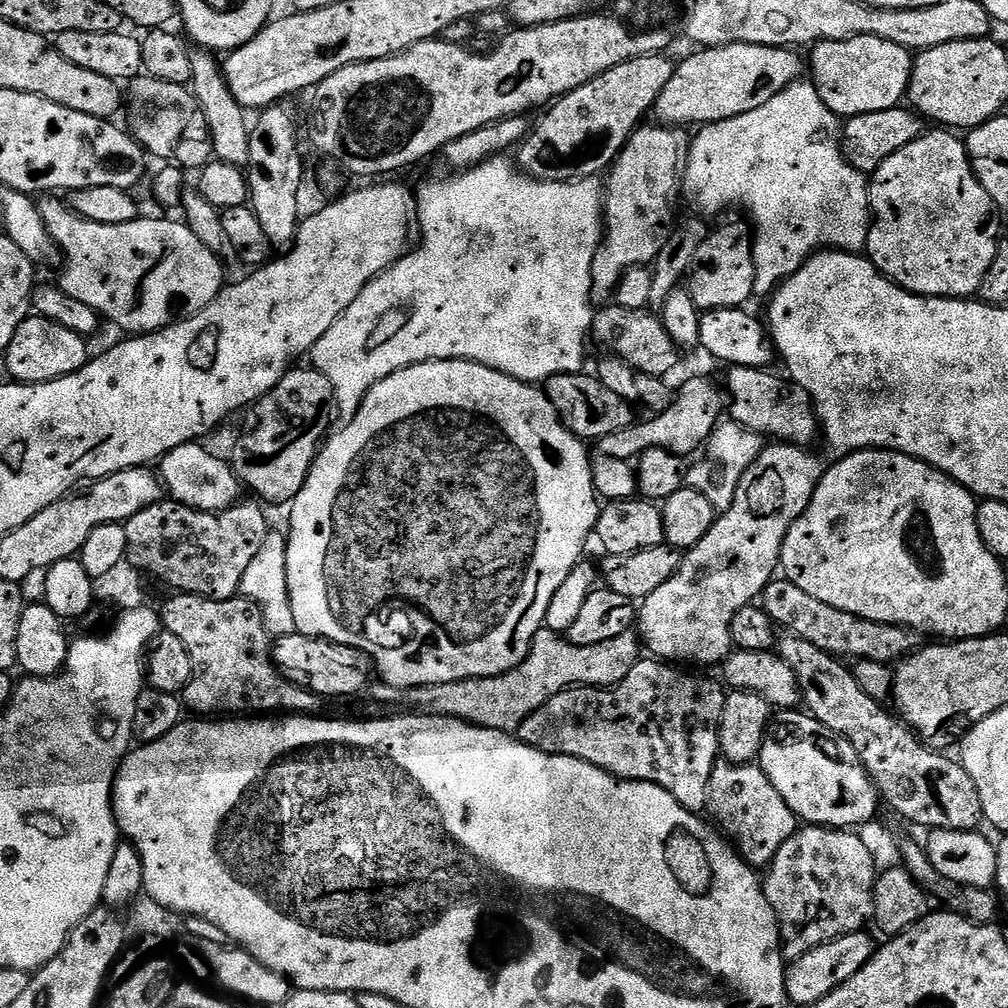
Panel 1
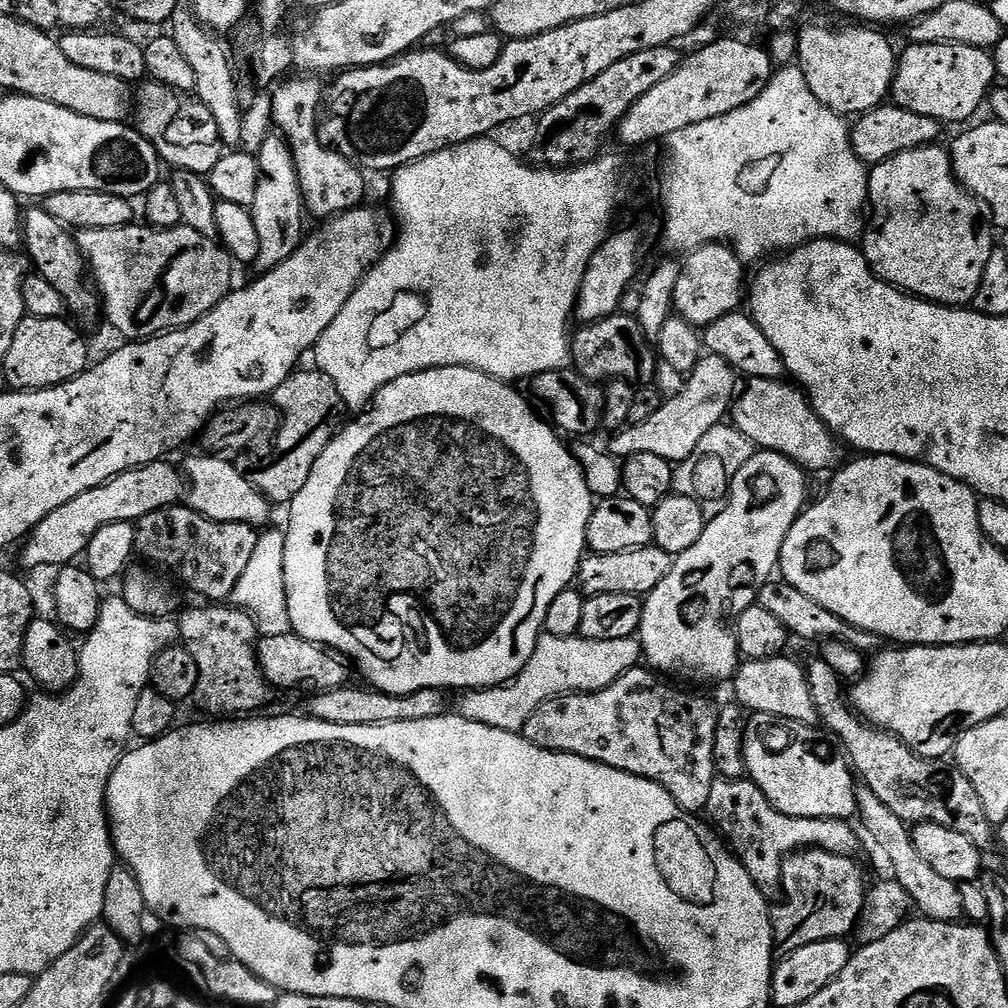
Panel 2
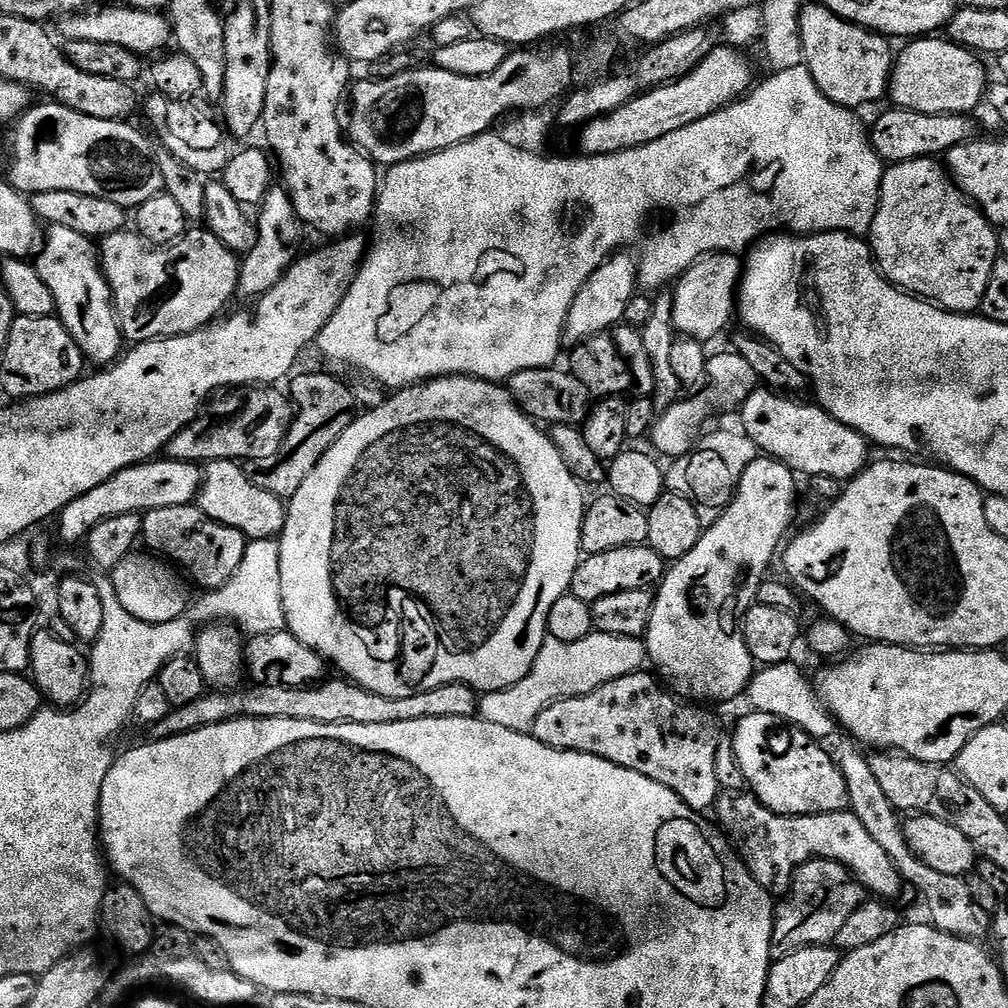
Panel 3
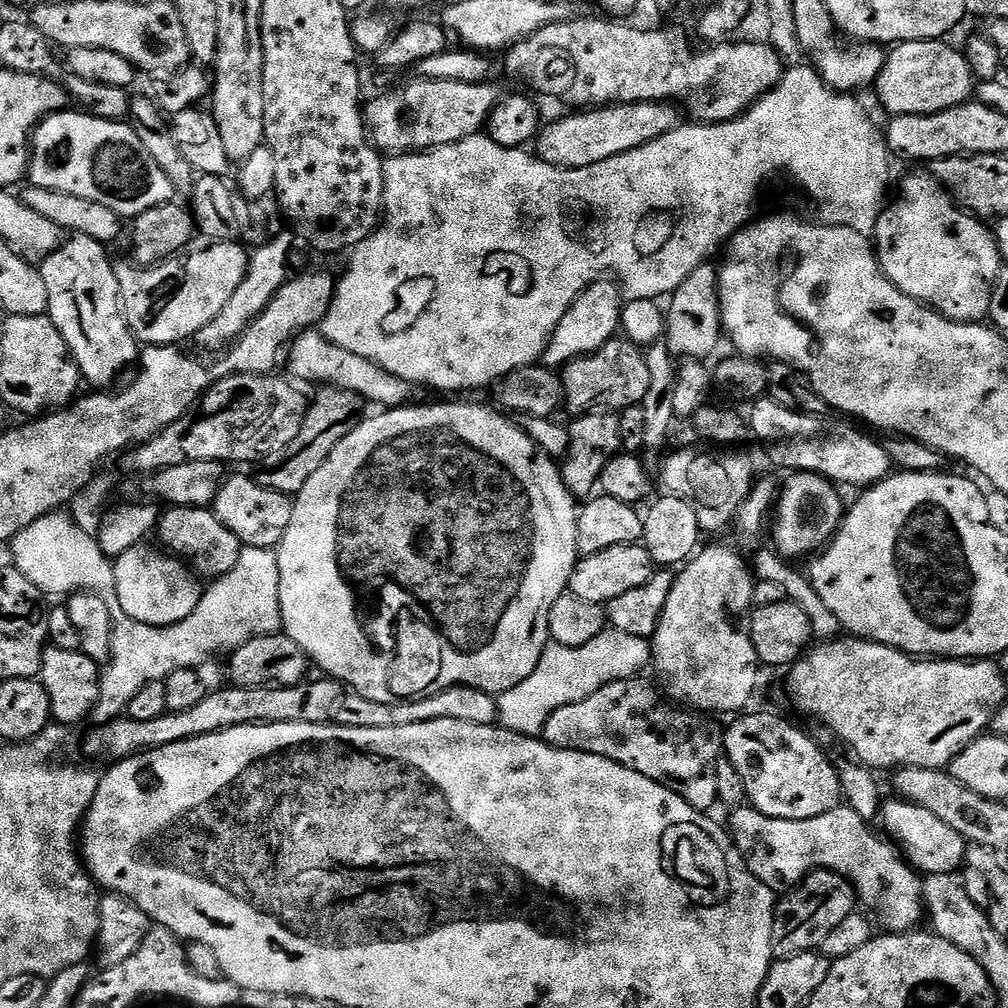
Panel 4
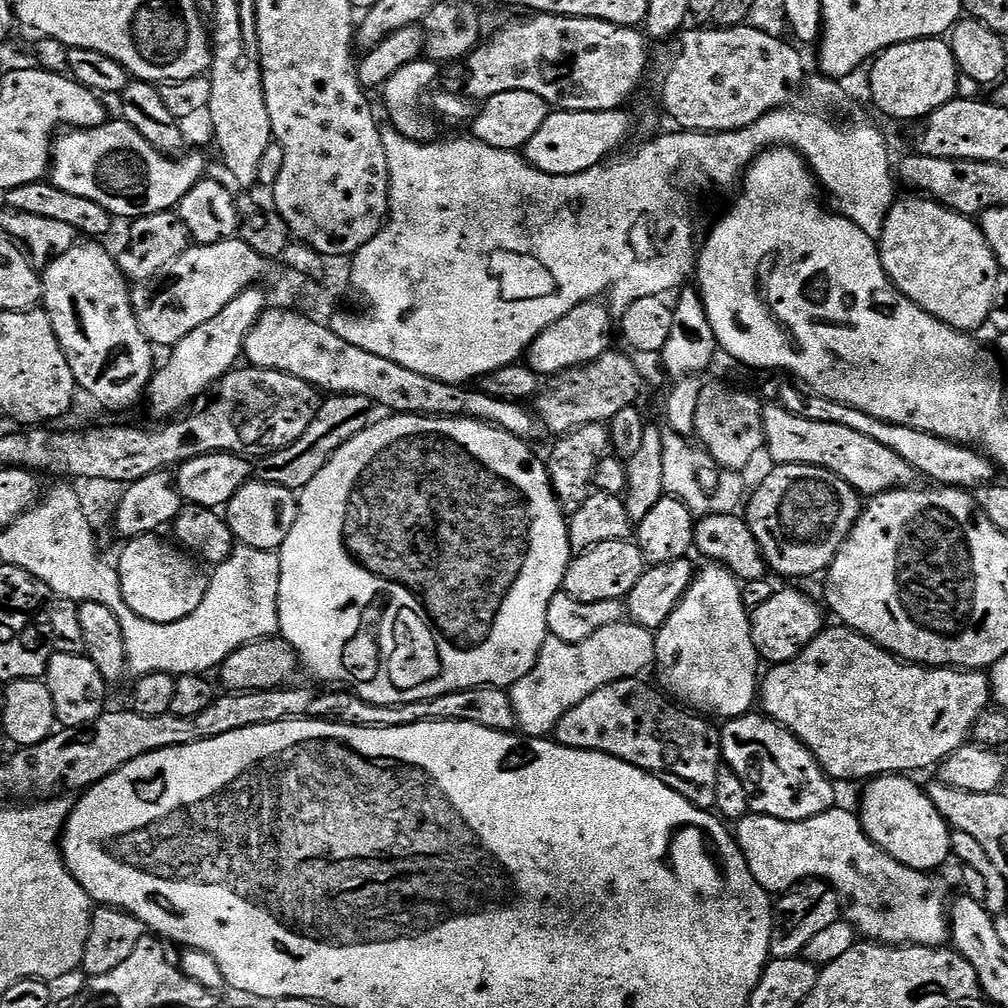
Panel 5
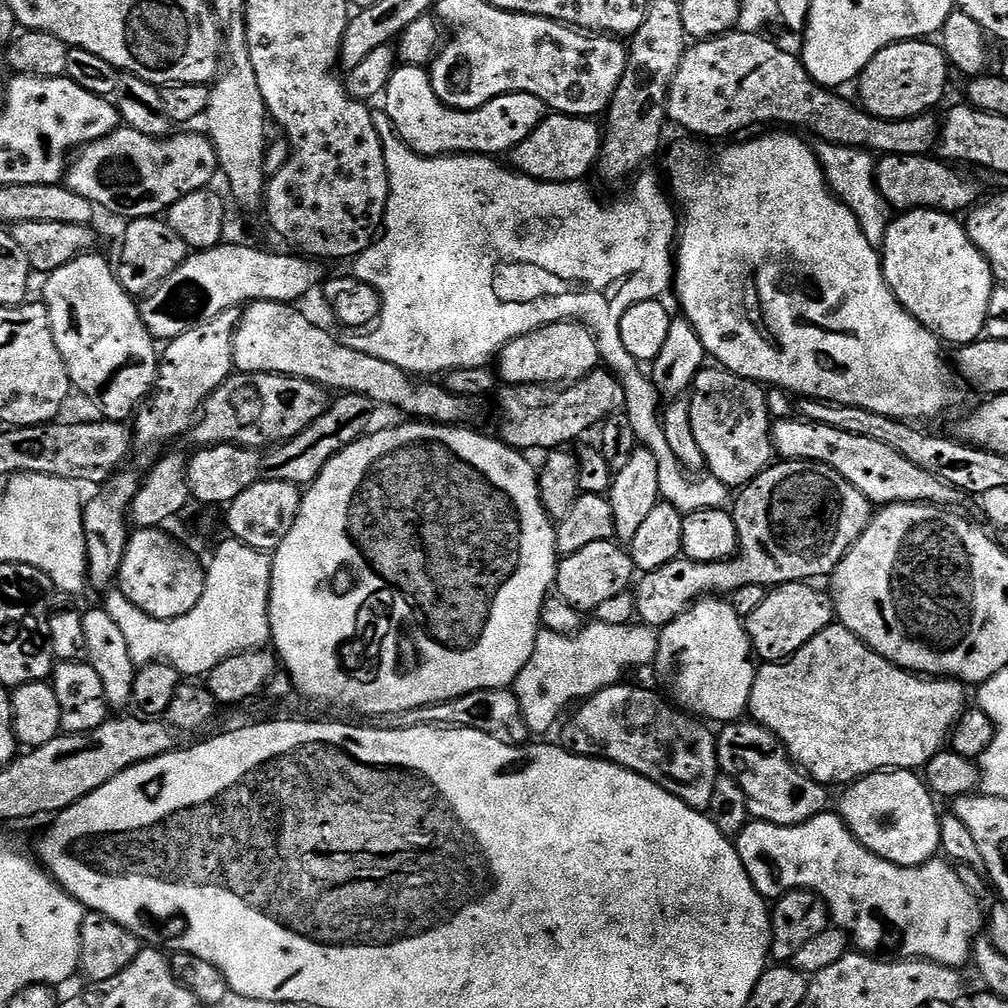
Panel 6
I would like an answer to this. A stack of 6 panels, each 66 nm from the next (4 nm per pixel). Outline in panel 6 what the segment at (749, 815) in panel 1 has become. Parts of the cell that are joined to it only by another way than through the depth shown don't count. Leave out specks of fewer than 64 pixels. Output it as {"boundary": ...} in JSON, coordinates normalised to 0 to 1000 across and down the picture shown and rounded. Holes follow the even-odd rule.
{"boundary":[[[818,804],[788,819],[746,813],[729,830],[728,836],[731,847],[736,851],[736,859],[740,859],[755,889],[773,891],[791,883],[811,885],[821,899],[824,916],[840,925],[844,936],[852,943],[925,951],[951,961],[957,959],[956,955],[961,955],[968,929],[966,925],[972,915],[972,901],[968,898],[971,896],[939,852],[926,851],[910,861],[885,857],[874,849],[868,849],[837,816],[836,810],[825,804]]]}

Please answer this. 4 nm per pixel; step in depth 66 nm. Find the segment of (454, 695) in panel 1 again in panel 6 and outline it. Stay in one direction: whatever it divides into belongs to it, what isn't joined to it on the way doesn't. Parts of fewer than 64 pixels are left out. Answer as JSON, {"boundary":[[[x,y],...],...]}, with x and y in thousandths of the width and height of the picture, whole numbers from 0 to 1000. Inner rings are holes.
{"boundary":[[[638,617],[617,621],[586,618],[576,627],[568,626],[563,630],[543,625],[534,629],[530,649],[526,649],[526,657],[518,661],[510,680],[525,727],[546,725],[552,713],[561,709],[563,698],[570,699],[593,685],[616,678],[618,671],[615,670],[622,663],[635,663],[650,656],[652,624]]]}

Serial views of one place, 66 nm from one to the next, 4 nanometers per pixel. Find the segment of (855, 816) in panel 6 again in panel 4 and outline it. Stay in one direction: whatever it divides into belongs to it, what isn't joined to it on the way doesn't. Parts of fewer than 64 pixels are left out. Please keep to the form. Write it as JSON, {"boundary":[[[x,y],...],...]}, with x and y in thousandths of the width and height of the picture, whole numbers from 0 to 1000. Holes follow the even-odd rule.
{"boundary":[[[884,793],[876,795],[871,813],[872,816],[877,816],[884,836],[892,842],[897,852],[913,867],[938,869],[947,866],[947,861],[951,862],[956,857],[956,830],[951,829],[942,819],[938,819],[935,812],[923,808],[923,804],[904,798],[901,794]]]}

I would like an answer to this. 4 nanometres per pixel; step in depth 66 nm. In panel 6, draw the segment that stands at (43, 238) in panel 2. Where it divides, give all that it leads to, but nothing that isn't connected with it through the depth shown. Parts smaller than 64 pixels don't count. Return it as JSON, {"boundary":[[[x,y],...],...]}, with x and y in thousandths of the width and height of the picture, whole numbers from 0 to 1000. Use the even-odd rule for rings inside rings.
{"boundary":[[[95,253],[78,254],[65,260],[65,264],[47,271],[42,300],[48,306],[54,337],[65,359],[74,388],[84,389],[89,396],[95,397],[102,416],[123,419],[152,388],[157,368],[157,341],[139,314],[136,299],[119,283],[115,266],[107,263],[105,255]]]}

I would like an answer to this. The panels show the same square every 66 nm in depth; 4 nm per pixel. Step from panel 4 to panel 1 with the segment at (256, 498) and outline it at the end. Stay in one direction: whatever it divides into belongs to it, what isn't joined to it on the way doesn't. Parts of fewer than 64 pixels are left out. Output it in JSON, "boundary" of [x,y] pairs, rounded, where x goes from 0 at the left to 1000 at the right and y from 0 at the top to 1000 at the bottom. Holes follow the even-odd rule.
{"boundary":[[[198,438],[182,440],[159,453],[157,475],[162,487],[168,488],[171,491],[168,493],[176,500],[183,500],[195,508],[223,508],[239,495],[240,481],[230,467],[229,459],[209,452],[200,441]]]}

